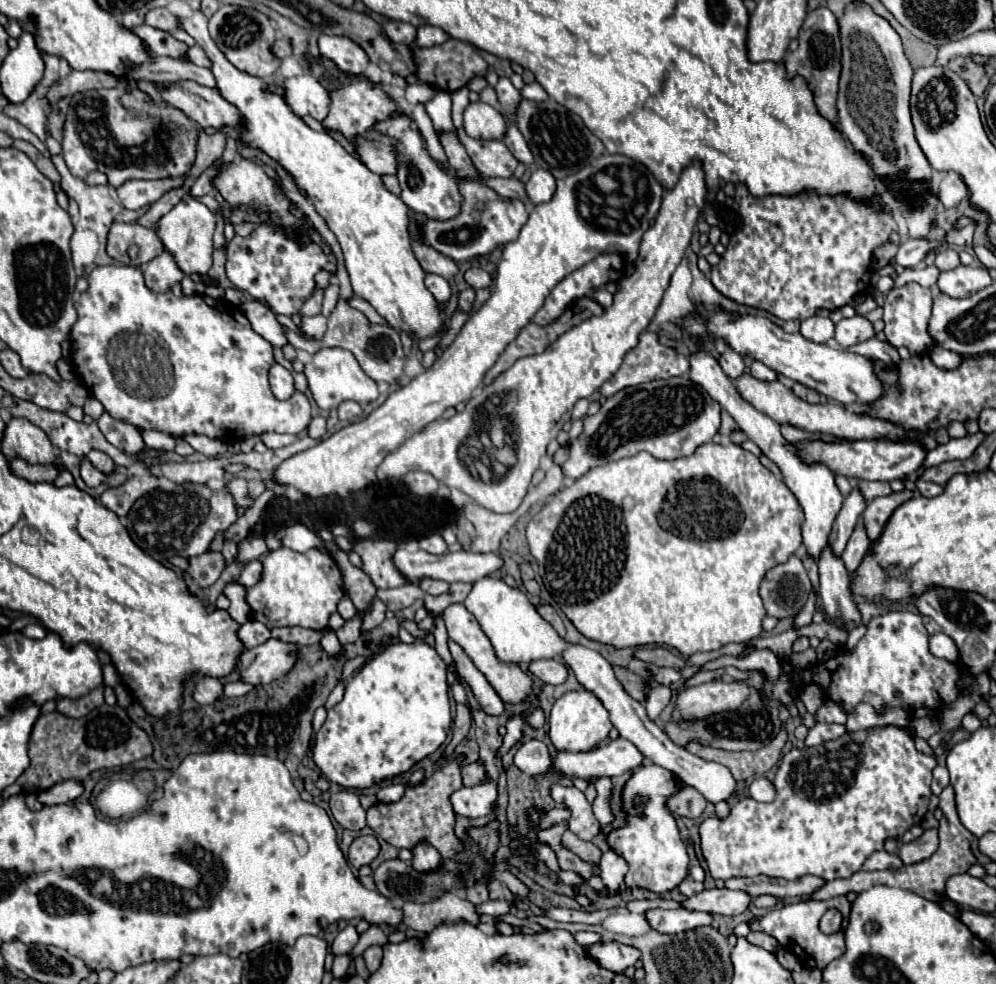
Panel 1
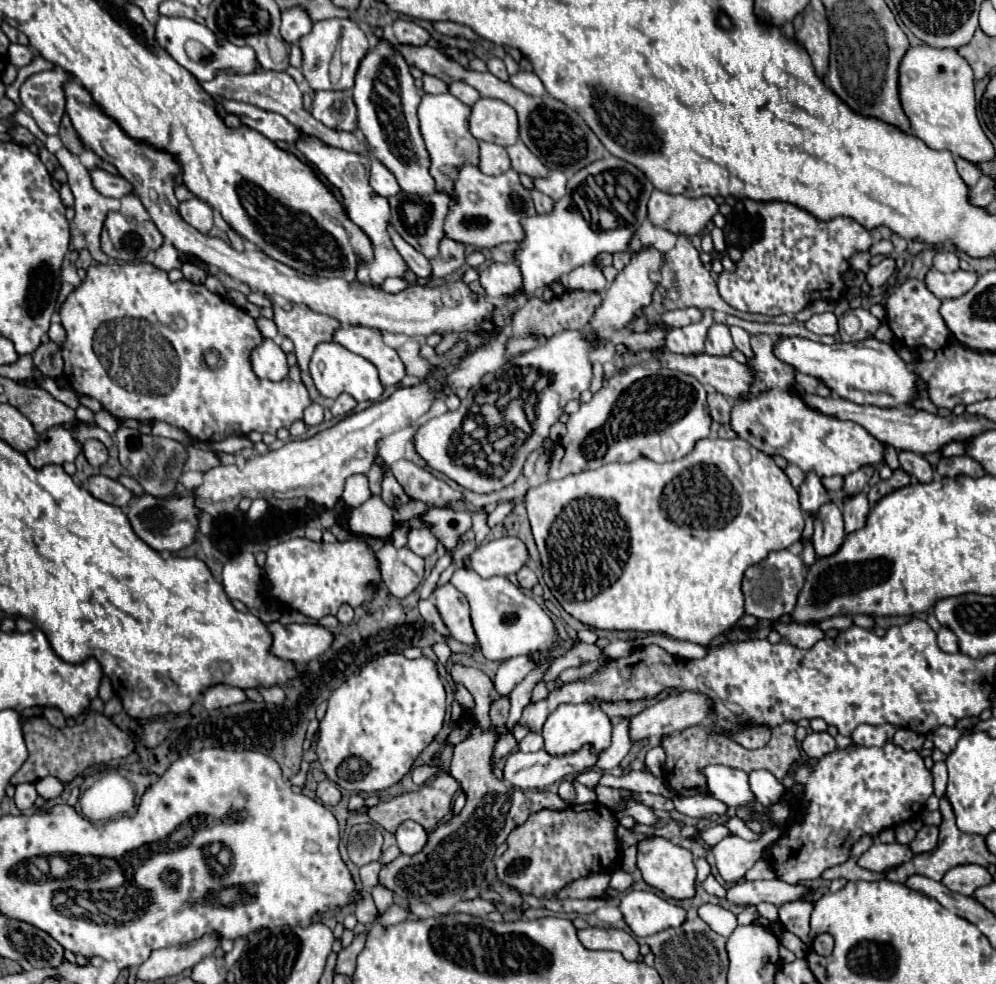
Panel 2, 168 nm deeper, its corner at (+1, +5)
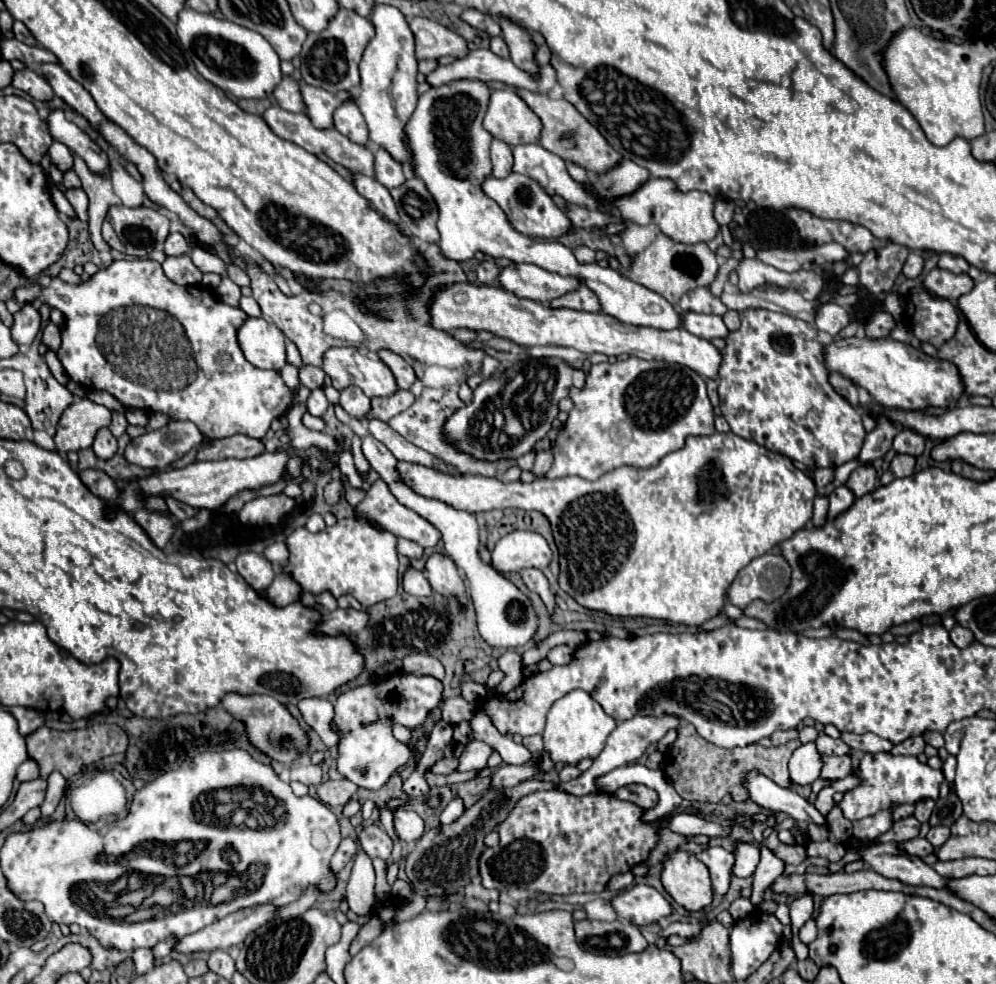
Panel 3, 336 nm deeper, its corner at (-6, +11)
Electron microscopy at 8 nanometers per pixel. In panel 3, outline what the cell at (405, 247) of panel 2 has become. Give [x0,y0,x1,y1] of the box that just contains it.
[351,174,399,226]

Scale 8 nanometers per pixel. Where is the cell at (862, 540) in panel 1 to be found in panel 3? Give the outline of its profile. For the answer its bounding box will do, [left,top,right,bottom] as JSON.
[845,464,877,498]

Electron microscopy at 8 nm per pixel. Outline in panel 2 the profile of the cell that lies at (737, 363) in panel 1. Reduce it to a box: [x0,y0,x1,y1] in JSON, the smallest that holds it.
[706,324,736,356]

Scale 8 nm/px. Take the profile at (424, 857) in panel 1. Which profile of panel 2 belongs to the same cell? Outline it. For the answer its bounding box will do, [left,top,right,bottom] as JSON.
[394,820,428,856]

